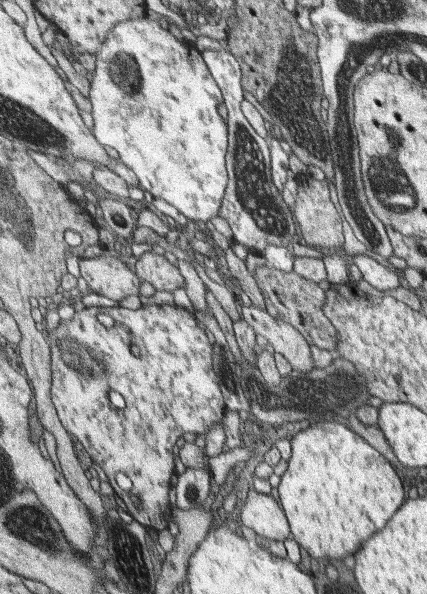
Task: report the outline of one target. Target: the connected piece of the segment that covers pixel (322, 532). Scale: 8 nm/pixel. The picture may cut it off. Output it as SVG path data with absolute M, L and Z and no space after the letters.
M312 421L310 427L293 437L293 448L293 457L281 479L280 501L287 511L295 540L314 558L344 560L357 554L372 536L388 527L407 502L404 480L392 461L347 424Z

